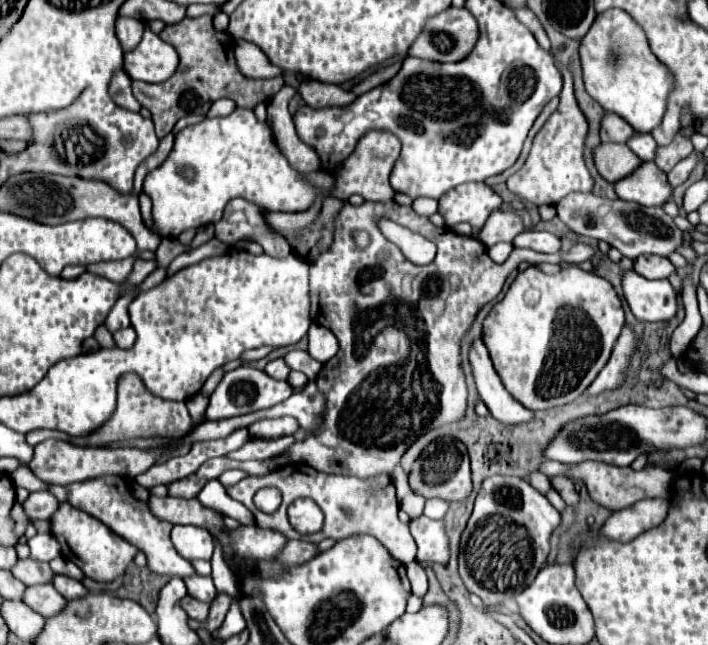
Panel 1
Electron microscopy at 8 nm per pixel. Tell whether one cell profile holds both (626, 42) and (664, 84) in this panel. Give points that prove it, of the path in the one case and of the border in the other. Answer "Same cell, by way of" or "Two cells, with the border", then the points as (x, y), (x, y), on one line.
Same cell, by way of (643, 81)

